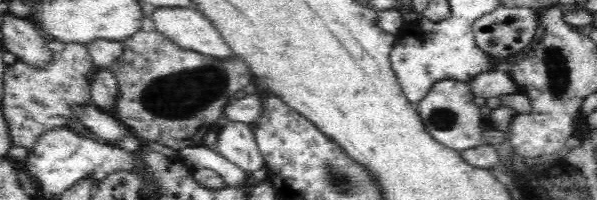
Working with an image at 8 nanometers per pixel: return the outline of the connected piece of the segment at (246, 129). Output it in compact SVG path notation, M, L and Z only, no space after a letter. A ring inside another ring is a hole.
M230 121L219 131L215 152L219 152L221 156L237 164L246 172L257 171L265 165L254 137L252 124Z

